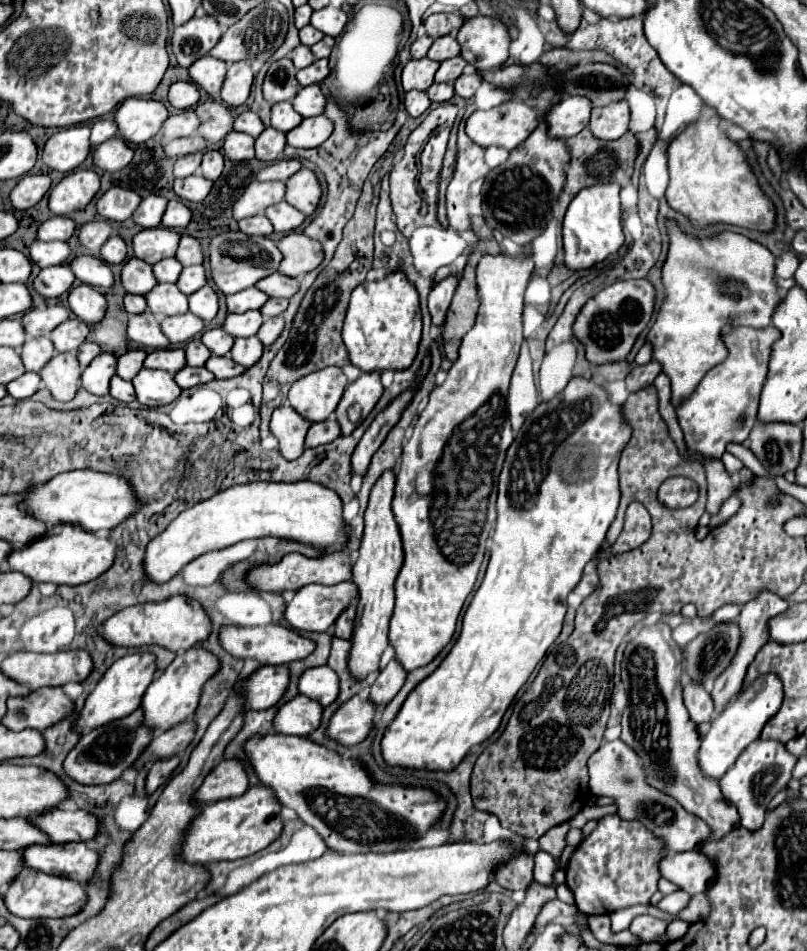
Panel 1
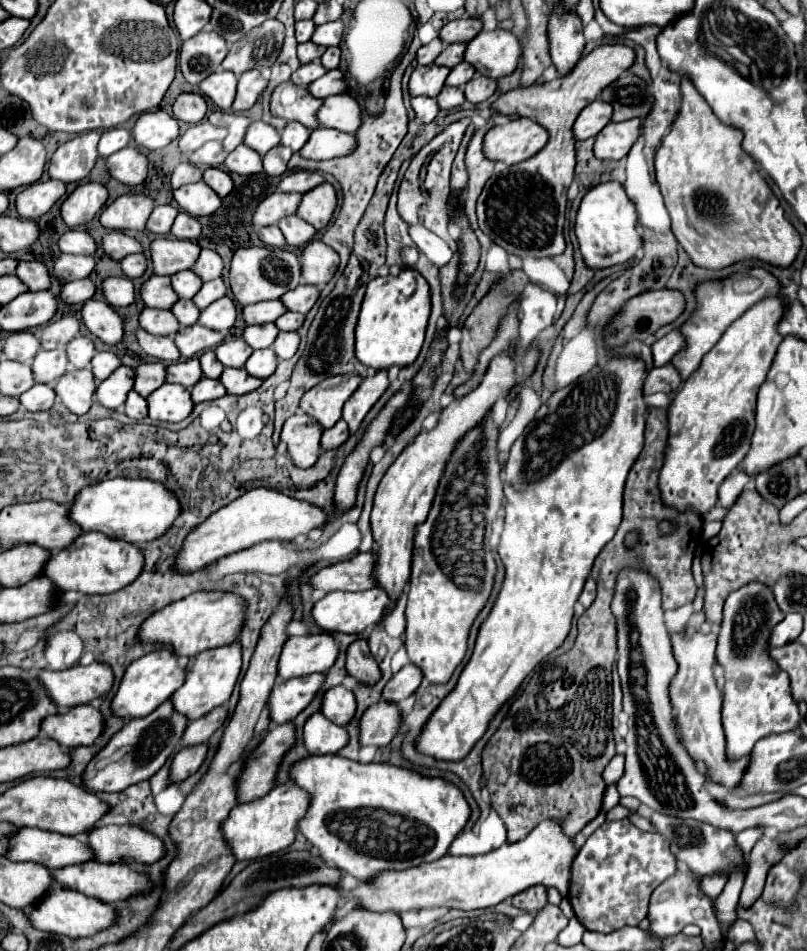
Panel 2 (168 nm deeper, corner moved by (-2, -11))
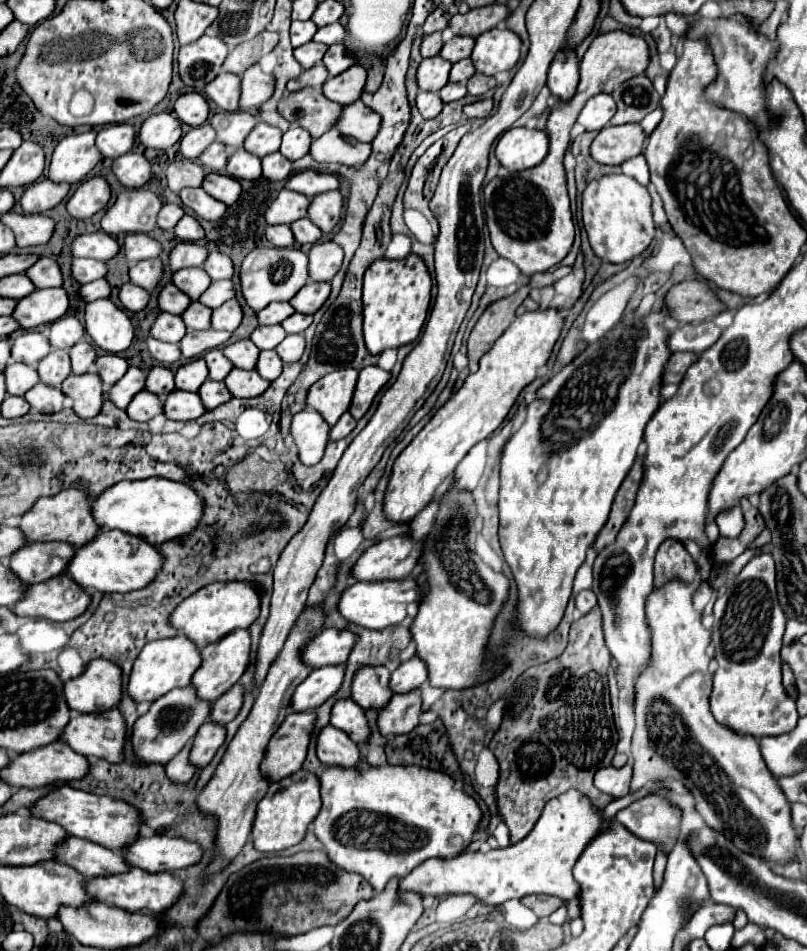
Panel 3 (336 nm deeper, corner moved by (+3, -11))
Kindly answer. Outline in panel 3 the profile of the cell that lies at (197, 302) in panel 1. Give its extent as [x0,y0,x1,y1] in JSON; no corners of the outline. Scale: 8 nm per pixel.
[210,298,242,332]

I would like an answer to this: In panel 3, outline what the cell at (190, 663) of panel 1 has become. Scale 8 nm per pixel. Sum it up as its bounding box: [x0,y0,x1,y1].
[190,630,250,704]

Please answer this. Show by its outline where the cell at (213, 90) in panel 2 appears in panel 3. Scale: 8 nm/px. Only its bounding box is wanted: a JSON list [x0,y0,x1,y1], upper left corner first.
[204,72,240,112]

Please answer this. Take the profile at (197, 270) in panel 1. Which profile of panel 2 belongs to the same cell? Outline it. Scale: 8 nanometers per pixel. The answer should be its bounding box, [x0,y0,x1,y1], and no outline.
[193,278,227,310]

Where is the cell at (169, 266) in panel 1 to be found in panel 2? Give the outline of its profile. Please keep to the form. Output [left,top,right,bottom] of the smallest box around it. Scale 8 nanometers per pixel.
[171,270,203,298]

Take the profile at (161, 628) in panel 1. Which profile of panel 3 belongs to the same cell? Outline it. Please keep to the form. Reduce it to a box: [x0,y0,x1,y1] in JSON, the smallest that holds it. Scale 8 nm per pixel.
[170,582,260,648]

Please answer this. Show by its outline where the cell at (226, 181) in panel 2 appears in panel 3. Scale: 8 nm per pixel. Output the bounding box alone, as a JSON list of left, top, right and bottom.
[202,172,240,206]

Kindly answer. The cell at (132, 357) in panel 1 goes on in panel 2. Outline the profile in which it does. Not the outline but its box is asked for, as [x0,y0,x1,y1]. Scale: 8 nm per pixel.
[135,364,165,398]

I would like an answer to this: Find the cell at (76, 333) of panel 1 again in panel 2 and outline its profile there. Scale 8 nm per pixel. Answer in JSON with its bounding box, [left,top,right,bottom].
[67,336,95,368]

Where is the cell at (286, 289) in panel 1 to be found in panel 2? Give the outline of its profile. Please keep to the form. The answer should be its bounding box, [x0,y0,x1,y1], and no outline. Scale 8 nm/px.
[281,284,321,314]

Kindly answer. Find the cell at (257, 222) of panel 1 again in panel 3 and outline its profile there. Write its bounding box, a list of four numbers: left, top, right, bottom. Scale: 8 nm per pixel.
[266,226,294,248]

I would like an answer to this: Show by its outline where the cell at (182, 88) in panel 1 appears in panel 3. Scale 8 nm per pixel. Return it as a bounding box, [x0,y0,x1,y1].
[174,92,210,126]

